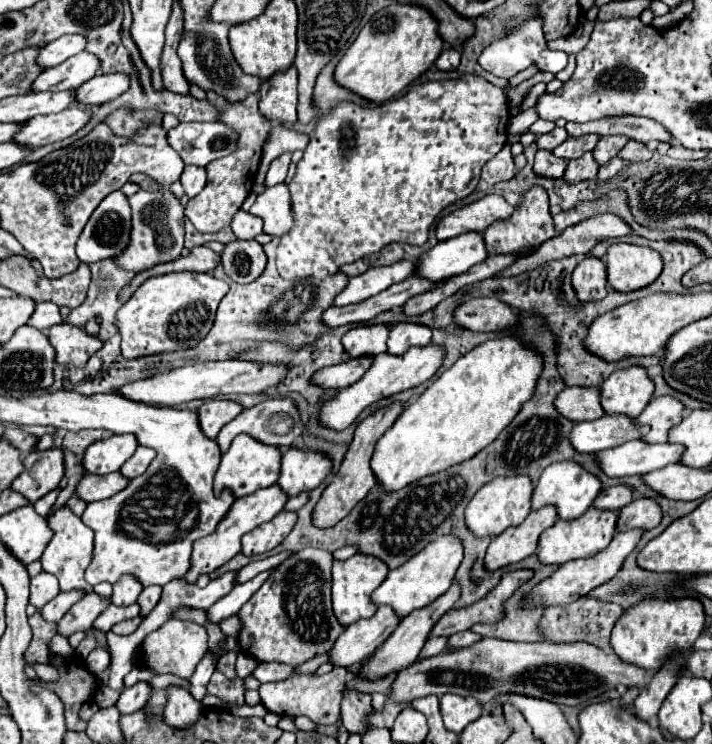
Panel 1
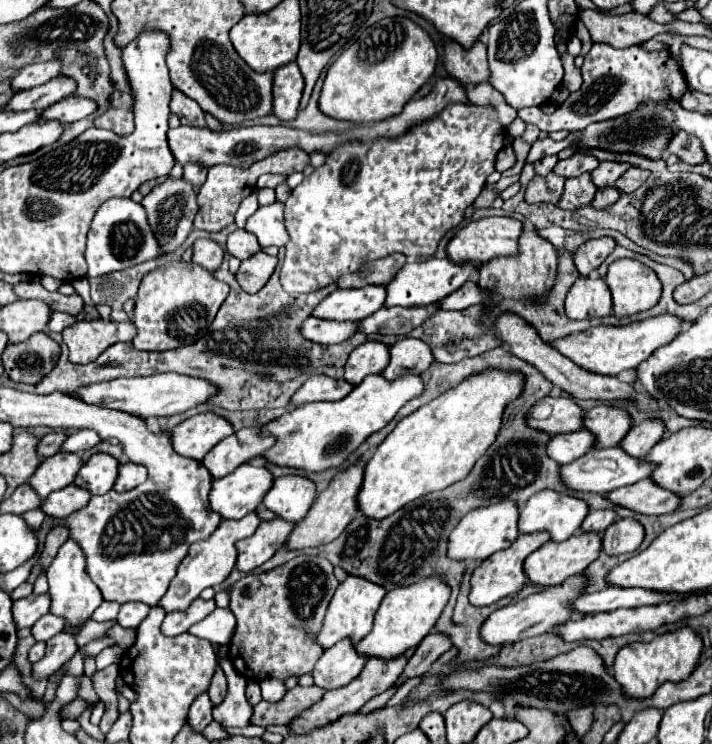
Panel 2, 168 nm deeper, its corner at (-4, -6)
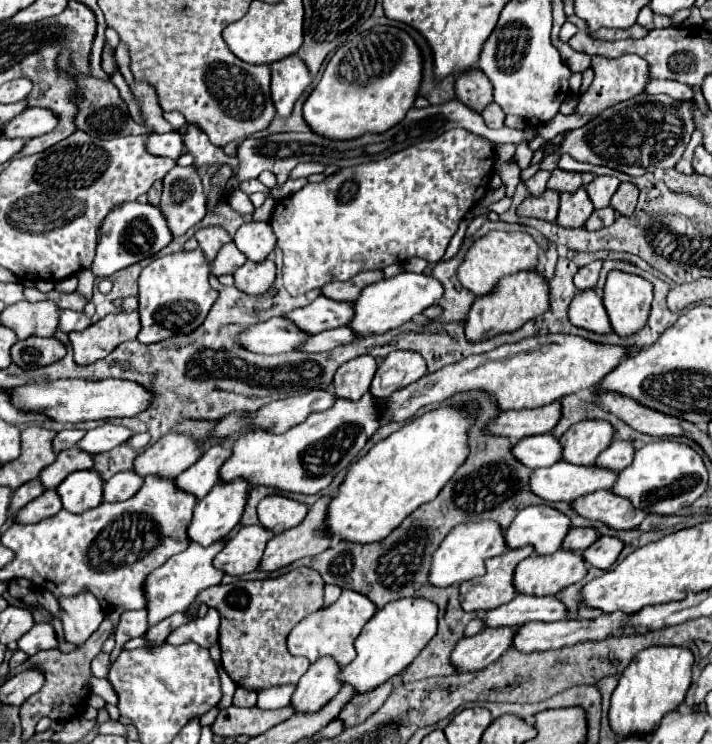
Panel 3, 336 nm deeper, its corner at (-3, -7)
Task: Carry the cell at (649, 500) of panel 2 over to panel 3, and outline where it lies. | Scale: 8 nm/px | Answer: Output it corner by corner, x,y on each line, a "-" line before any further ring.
599,490
587,496
581,496
579,500
573,502
573,508
577,514
585,518
601,520
607,526
617,530
637,528
649,514
649,512
637,510
629,498
617,496
611,490

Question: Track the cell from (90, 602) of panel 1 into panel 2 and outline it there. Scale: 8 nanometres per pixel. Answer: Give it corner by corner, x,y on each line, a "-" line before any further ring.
58,633
46,641
46,655
32,663
32,677
34,679
48,679
54,671
58,671
72,655
78,651
72,633

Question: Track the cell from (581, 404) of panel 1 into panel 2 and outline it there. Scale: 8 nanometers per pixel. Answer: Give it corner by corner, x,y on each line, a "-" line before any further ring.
546,397
542,399
542,403
548,403
552,407
552,413
546,419
528,419
528,425
532,429
558,435
558,433
572,433
582,427
582,409
576,405
574,399

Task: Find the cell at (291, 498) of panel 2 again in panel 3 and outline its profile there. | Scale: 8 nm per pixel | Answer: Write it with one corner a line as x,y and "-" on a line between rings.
271,494
259,502
257,516
261,526
275,534
281,534
303,522
307,516
307,504
281,494

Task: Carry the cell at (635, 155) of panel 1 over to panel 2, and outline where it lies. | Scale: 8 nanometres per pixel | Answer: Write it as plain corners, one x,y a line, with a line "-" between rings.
630,167
630,169
616,181
616,189
618,189
620,193
632,193
632,191
636,191
636,189
644,183
644,179
648,179
648,177
650,177
648,171

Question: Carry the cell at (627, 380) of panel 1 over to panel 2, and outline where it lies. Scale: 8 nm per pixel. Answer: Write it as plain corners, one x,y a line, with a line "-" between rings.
600,403
584,413
582,427
592,435
596,435
594,449
608,449
622,441
622,437
632,427
632,421
624,413
624,409
608,403

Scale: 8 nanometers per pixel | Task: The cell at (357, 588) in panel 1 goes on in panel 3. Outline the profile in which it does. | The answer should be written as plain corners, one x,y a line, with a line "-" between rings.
347,588
347,590
341,592
337,602
333,602
331,606
319,608
317,612
305,616
291,630
287,646
295,656
305,656
311,662
329,654
339,662
339,666
347,666
355,658
355,648
353,648
355,638
361,634
363,626
371,620
371,616
375,612
377,612
377,606
365,594
359,594
359,592

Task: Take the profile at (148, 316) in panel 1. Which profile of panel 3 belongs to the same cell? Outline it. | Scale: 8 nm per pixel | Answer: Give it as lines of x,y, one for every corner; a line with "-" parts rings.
197,248
193,252
175,252
169,256
155,258
139,276
139,316
141,316
141,332
137,340
141,344
155,344
173,336
187,336
195,328
203,324
211,306
219,298
219,292
209,286
209,262
205,260
203,252

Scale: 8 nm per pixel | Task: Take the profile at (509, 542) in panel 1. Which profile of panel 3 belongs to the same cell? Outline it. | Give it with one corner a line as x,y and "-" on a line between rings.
533,546
509,548
503,556
487,560
487,572
475,580
461,584
461,606
469,610
493,610
515,598
513,572
517,564
535,552

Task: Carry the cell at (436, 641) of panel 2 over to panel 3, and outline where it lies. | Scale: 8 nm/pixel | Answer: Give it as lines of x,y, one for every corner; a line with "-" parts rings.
395,676
393,680
387,680
383,682
379,688
371,690
371,692
365,692
365,694
357,694
355,698
351,698
351,702
341,710
339,718
345,722
345,728
351,728
351,726
357,726
361,724
363,720
367,720
379,706
383,706
383,702
387,700
387,696
391,694
395,682
401,682
401,676

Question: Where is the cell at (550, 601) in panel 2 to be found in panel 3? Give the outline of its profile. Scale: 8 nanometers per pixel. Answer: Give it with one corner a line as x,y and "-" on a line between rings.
499,626
499,628
483,628
479,634
463,638
455,652
451,654
451,662
459,672
479,670
497,660
503,652
513,646
517,628

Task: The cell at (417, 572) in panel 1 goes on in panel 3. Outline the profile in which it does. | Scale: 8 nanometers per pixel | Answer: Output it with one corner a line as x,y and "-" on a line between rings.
399,598
389,604
385,604
381,610
375,612
375,616
365,624
363,632
355,640
357,658
347,664
339,678
351,686
355,686
357,692
369,692
389,680
391,676
403,672
411,660
427,646
427,642
437,632
437,604
425,598

